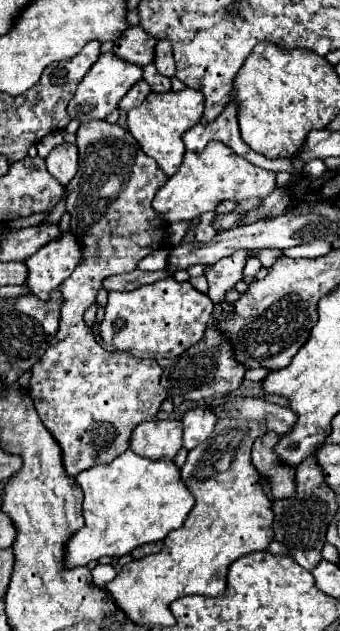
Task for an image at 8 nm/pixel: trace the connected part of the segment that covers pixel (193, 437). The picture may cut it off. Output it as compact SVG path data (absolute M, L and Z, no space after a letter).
M198 406L184 414L182 430L184 430L184 448L192 450L202 444L214 430L216 416L210 412L208 406Z

